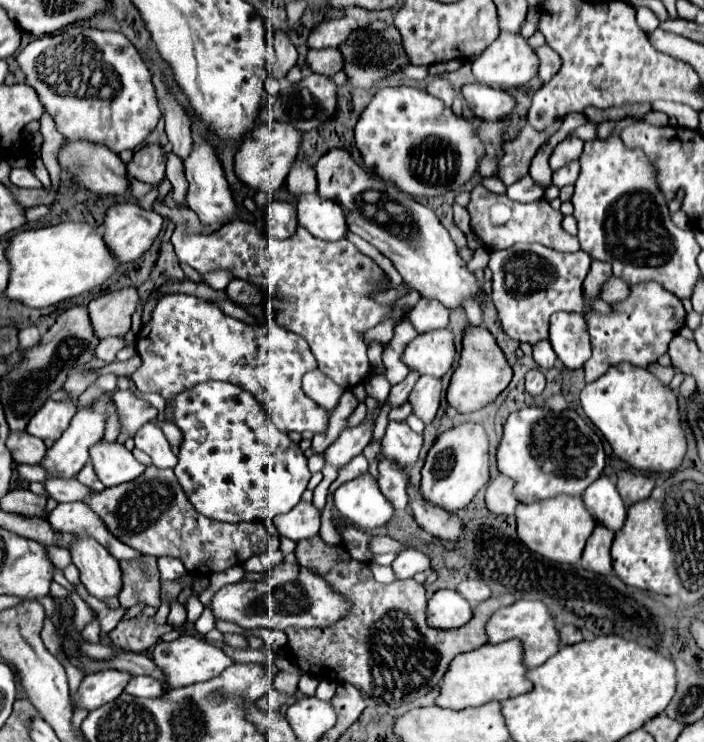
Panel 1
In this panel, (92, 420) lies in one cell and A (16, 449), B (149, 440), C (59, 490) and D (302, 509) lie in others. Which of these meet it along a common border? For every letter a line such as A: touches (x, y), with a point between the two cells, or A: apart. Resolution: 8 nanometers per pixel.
A: touches (43, 457)
B: apart
C: touches (62, 477)
D: apart

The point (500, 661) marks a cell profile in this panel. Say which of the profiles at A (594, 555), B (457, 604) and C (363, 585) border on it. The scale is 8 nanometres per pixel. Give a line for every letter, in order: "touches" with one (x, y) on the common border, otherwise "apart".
A: apart
B: apart
C: touches (455, 656)

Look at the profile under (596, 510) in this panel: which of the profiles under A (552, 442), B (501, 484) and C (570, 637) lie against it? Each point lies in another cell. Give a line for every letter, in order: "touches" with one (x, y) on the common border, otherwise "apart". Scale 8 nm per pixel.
A: touches (591, 484)
B: apart
C: apart

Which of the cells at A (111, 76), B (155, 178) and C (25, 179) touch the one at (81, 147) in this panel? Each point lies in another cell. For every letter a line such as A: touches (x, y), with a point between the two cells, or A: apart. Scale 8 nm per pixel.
A: touches (94, 143)
B: touches (127, 172)
C: apart

